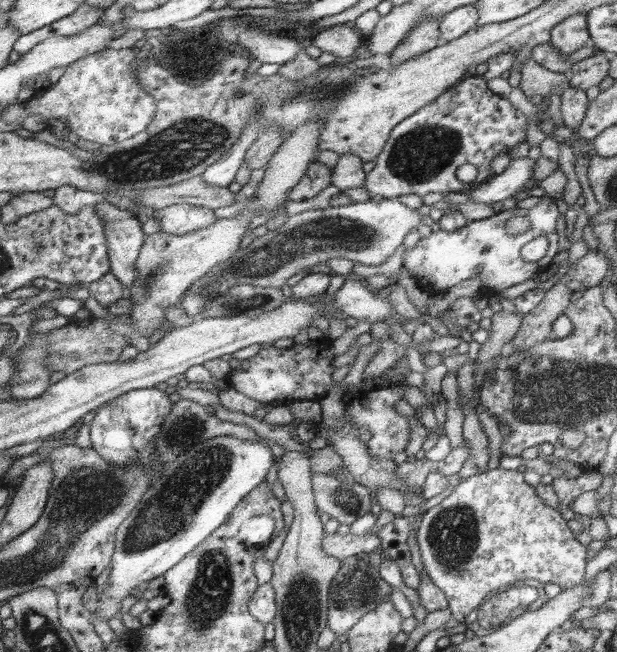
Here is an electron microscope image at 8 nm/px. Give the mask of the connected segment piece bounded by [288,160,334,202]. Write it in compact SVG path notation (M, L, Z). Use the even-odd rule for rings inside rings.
M314 160L308 167L306 177L289 193L288 199L302 202L318 196L320 192L332 185L333 174L333 170Z

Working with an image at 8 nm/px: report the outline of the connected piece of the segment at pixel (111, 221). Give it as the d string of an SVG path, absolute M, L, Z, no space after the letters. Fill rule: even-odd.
M108 201L96 205L103 222L107 222L108 250L110 250L111 272L123 282L125 290L137 277L135 262L138 258L145 234L137 215L122 210Z

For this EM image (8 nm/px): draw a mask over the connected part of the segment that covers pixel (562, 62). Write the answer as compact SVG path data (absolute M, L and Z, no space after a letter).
M552 42L540 44L532 50L532 58L538 65L560 74L568 74L570 68L579 61L596 55L596 48L589 46L570 55L562 55L560 49L556 49Z

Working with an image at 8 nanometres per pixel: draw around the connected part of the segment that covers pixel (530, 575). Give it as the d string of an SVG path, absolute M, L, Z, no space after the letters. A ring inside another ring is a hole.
M502 467L488 469L460 479L455 487L438 506L424 514L417 533L424 569L430 581L446 595L454 619L464 622L468 614L478 610L494 591L516 587L528 579L543 586L556 584L562 591L584 582L588 548L572 536L572 530L566 526L566 520L560 516L560 512L547 506L536 495L535 487L526 482L522 471Z

